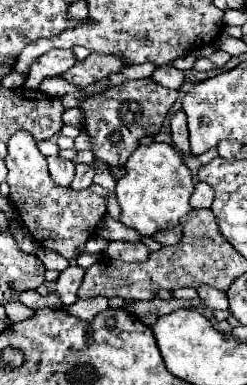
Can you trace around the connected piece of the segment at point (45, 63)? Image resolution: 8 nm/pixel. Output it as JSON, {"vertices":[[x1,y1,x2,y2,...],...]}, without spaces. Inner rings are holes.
{"vertices":[[50,50,50,52,46,52,34,60,24,86,30,90,38,90,38,86,44,78,60,76,68,68,72,68,74,64,76,64,76,58,74,58,72,50]]}

